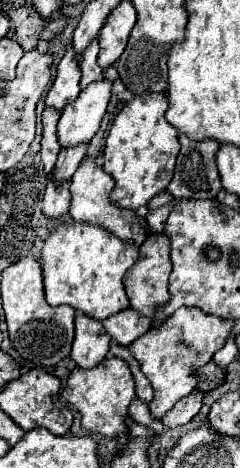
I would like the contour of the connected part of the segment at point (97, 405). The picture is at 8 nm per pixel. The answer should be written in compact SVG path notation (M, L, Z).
M106 357L104 363L98 363L88 371L84 371L82 367L74 367L62 391L64 401L68 401L72 407L80 411L82 427L102 433L104 437L116 437L120 433L126 433L124 417L134 395L134 377L130 373L130 367L126 361L118 357Z

